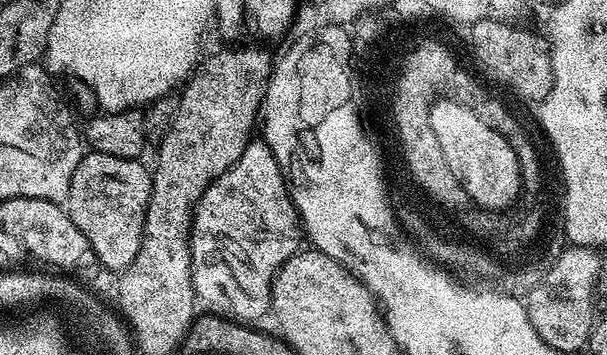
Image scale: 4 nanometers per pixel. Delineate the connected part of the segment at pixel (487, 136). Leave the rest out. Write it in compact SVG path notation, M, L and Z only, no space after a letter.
M436 99L429 111L429 120L433 125L434 134L441 143L441 151L445 160L452 168L453 174L464 187L468 198L479 204L483 211L507 211L518 202L521 192L521 178L519 175L519 160L514 148L509 145L501 134L498 134L489 123L485 123L477 114L467 106L463 106L454 99Z

